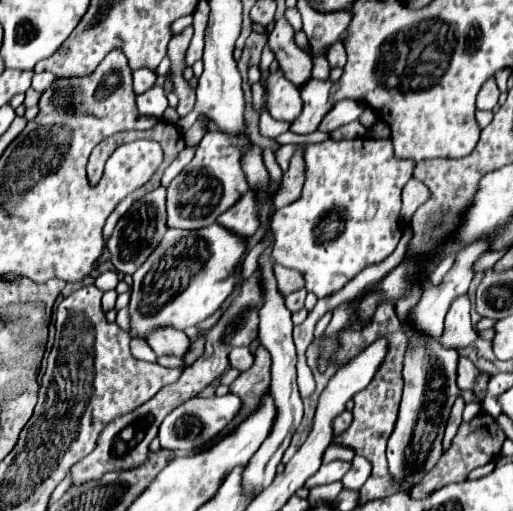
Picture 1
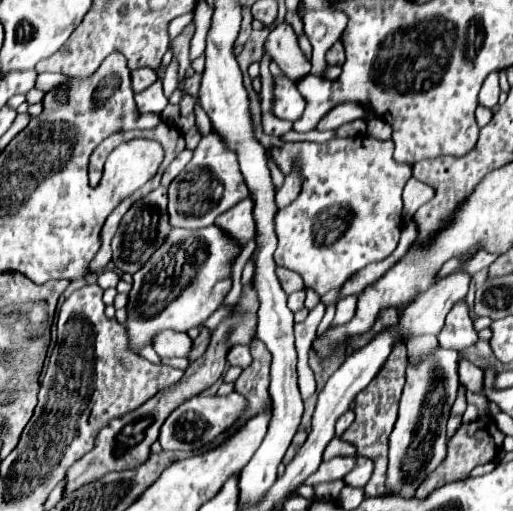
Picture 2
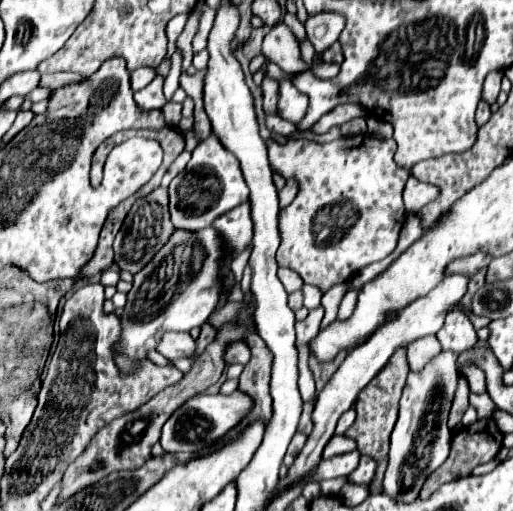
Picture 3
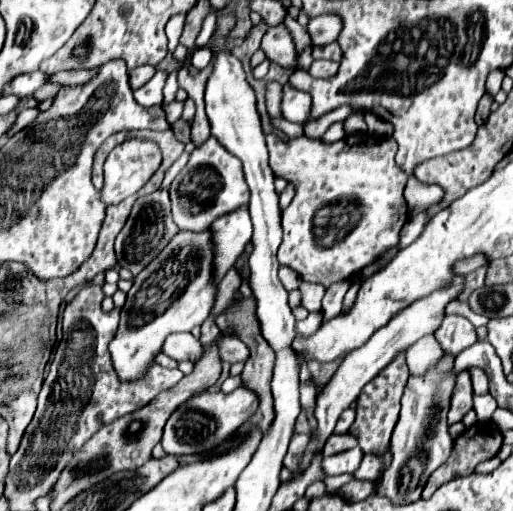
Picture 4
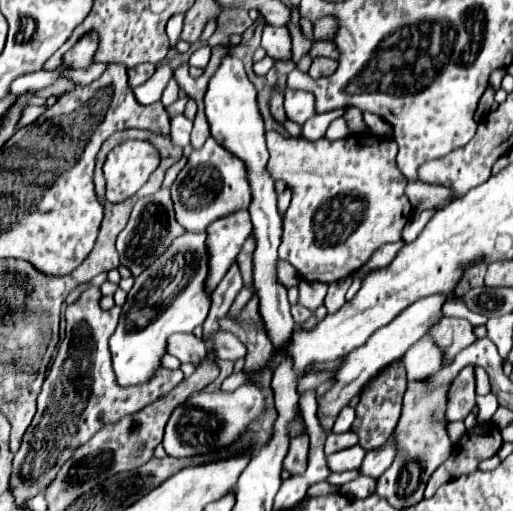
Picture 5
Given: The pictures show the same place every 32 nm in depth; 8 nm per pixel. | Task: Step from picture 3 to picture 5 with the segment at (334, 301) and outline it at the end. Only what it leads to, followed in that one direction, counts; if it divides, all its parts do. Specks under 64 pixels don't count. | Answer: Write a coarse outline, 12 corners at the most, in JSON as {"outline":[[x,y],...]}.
{"outline":[[350,276],[330,284],[324,306],[336,312],[346,302]]}

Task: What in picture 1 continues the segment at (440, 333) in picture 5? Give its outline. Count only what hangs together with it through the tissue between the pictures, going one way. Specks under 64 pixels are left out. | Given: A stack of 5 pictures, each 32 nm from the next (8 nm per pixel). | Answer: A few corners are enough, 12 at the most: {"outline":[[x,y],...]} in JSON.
{"outline":[[460,296],[446,314],[440,336],[444,348],[474,344],[470,300]]}

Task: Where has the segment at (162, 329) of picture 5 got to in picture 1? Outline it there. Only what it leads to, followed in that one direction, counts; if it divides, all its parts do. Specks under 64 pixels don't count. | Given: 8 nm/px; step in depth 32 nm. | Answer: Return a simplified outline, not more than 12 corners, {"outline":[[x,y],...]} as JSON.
{"outline":[[168,230],[134,274],[130,332],[186,330],[238,282],[246,238]]}

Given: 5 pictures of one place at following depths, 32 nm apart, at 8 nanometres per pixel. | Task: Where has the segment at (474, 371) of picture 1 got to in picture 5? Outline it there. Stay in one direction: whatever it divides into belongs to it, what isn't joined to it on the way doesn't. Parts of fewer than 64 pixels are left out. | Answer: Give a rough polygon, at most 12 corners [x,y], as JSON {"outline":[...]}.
{"outline":[[476,368],[476,394],[484,396],[490,388],[490,378],[484,368]]}

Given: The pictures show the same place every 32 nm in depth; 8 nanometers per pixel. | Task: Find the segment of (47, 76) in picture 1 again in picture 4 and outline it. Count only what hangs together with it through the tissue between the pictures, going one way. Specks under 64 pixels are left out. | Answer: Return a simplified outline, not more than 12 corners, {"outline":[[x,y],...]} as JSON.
{"outline":[[100,68],[64,70],[52,82],[76,86],[92,80]]}

